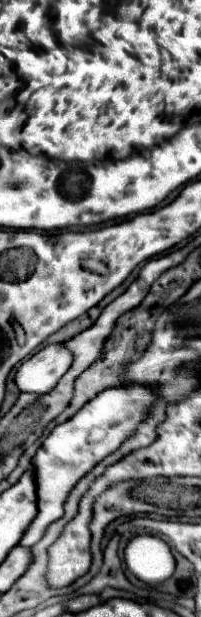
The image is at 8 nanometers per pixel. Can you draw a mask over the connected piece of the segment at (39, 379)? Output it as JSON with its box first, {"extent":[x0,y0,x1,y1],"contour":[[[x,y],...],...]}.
{"extent":[16,344,72,394],"contour":[[[48,344],[32,358],[24,360],[16,372],[16,386],[20,392],[46,394],[72,366],[72,352],[66,344]]]}

